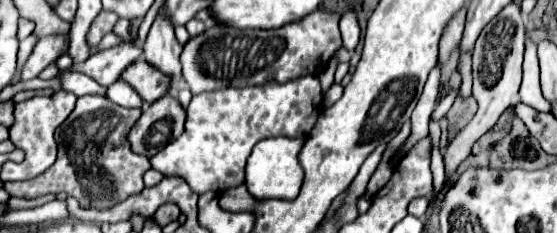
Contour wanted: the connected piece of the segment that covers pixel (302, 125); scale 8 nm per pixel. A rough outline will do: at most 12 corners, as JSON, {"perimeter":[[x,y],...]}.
{"perimeter":[[316,75],[194,95],[152,169],[198,195],[242,185],[252,147],[308,137]]}

